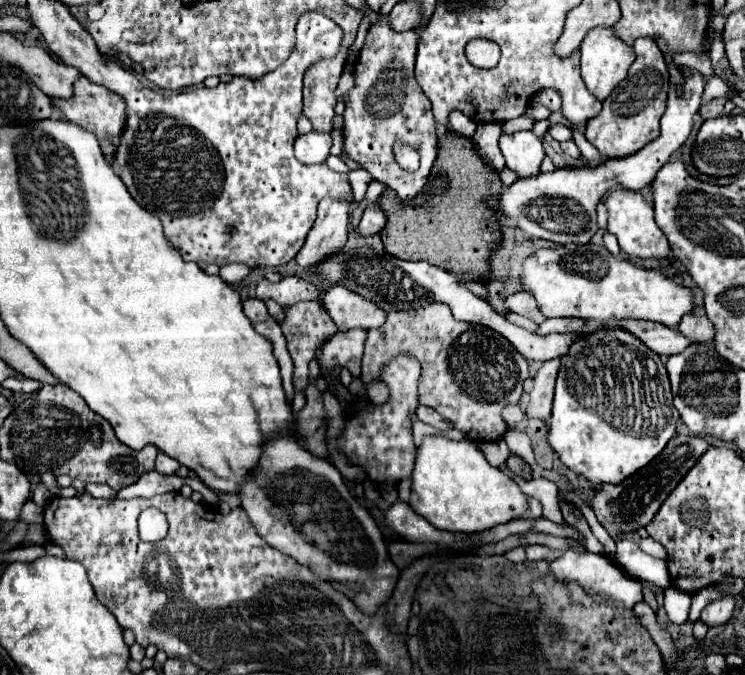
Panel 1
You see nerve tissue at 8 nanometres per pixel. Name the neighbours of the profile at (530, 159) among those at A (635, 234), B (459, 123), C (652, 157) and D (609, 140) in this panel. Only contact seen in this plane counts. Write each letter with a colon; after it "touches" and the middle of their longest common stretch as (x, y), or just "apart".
A: apart
B: apart
C: touches (531, 176)
D: apart

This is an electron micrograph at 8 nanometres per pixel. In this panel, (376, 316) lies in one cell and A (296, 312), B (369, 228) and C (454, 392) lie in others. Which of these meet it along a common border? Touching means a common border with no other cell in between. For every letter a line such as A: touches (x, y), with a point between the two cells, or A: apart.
A: touches (330, 317)
B: apart
C: touches (381, 325)

